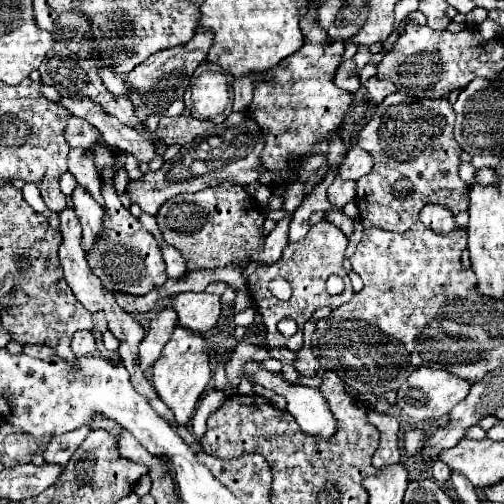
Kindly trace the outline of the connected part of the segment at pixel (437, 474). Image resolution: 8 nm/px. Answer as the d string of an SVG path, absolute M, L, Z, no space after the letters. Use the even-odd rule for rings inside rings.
M435 459L433 461L433 477L435 477L435 481L445 483L449 479L449 475L451 475L451 469L441 459Z

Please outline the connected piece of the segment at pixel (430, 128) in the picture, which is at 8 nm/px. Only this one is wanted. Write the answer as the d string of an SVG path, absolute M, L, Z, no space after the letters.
M393 93L359 133L359 147L375 159L373 171L357 181L357 207L363 227L379 227L393 233L407 231L427 205L445 205L453 215L467 211L469 185L459 177L461 147L453 137L455 111L447 97L411 99Z

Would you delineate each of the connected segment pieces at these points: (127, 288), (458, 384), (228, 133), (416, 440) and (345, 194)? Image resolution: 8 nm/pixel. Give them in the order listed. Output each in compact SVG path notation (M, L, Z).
M99 137L97 143L91 147L91 153L95 167L101 173L101 195L105 199L105 213L103 213L103 229L97 237L97 243L87 251L89 269L93 271L93 275L101 279L103 287L111 293L147 295L149 291L153 291L153 287L159 287L167 281L157 239L119 201L119 195L113 187L113 173L115 173L113 147L109 147L103 137Z
M419 367L413 371L413 375L399 387L397 391L397 407L413 417L413 419L437 419L443 417L451 411L451 407L455 407L459 401L463 401L469 393L471 385L467 379L461 379L457 375L451 375L447 371L441 369L431 369L431 367Z
M231 113L223 123L193 139L189 143L189 149L181 147L181 151L173 157L173 163L167 161L159 171L149 171L141 181L131 181L127 195L137 201L145 213L157 215L159 207L179 193L197 193L207 187L217 187L223 181L249 185L259 179L261 171L265 171L261 163L263 147L265 139L257 121L247 113Z
M411 429L411 431L407 431L407 433L405 433L405 437L403 437L405 453L407 453L409 457L417 455L417 453L421 451L423 443L425 443L425 437L427 437L427 435L425 435L421 429Z
M337 175L327 189L327 197L335 209L341 209L345 203L355 201L355 181L345 181Z

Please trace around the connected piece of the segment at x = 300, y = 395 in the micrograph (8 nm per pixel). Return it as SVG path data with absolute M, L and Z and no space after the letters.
M253 361L243 365L243 375L251 375L255 383L283 395L287 399L287 411L295 417L305 433L323 439L335 435L335 417L331 415L323 395L319 395L319 389L287 383L281 373L269 373L263 363Z

